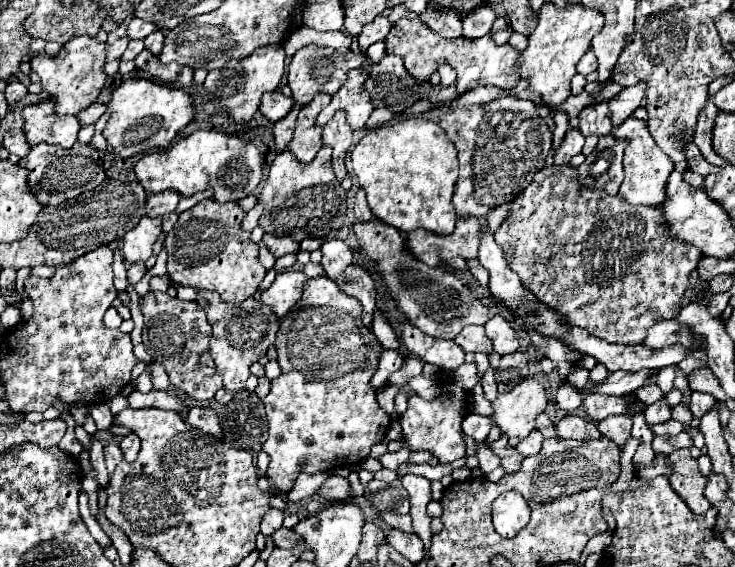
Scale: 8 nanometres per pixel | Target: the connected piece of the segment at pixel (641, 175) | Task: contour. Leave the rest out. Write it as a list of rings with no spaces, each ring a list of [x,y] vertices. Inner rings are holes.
[[[626,118],[622,124],[614,126],[612,136],[618,136],[628,142],[624,150],[624,180],[618,188],[618,194],[628,202],[628,204],[646,204],[646,206],[660,206],[662,200],[666,198],[666,180],[670,172],[674,170],[674,162],[656,146],[652,140],[646,122],[636,120],[636,118]]]

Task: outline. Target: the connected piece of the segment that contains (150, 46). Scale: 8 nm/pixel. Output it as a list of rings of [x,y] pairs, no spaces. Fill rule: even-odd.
[[[162,32],[150,34],[150,36],[144,38],[144,44],[146,44],[146,50],[150,50],[152,54],[158,56],[160,50],[162,50],[162,46],[164,46],[164,34],[162,34]]]

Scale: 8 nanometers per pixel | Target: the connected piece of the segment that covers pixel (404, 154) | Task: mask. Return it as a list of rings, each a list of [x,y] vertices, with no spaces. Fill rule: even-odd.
[[[404,120],[392,126],[368,130],[352,150],[352,168],[366,192],[368,206],[376,218],[402,230],[412,232],[416,228],[430,230],[434,234],[450,234],[456,224],[456,212],[452,206],[452,194],[458,180],[458,158],[454,144],[444,136],[442,128],[430,120]]]

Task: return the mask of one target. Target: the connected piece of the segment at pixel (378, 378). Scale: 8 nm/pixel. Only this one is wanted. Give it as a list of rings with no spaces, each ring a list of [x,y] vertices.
[[[382,350],[378,368],[376,368],[376,372],[374,372],[372,380],[370,380],[372,388],[378,390],[380,386],[384,386],[384,384],[386,384],[386,378],[388,378],[392,372],[396,372],[402,364],[404,364],[402,354],[398,354],[396,350]]]

